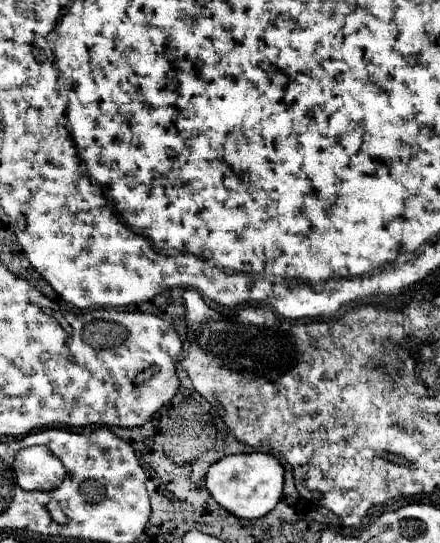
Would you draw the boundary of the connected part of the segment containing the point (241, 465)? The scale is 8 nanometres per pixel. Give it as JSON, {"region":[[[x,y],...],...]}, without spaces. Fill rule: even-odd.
{"region":[[[233,454],[217,460],[205,474],[205,486],[213,500],[237,518],[257,520],[271,512],[283,494],[283,466],[271,454]]]}

